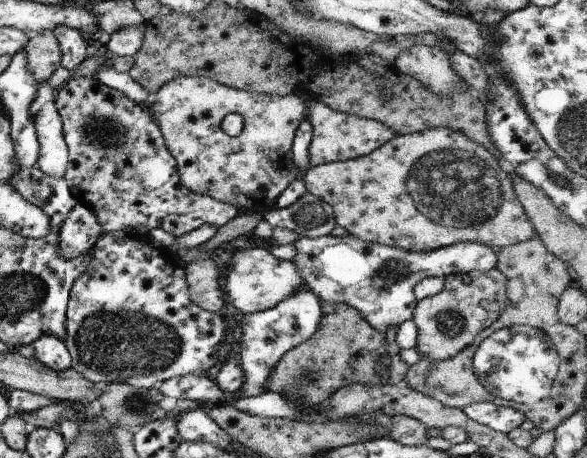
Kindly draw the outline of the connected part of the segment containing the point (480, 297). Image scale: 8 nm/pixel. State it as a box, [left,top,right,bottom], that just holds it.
[412,267,508,361]

